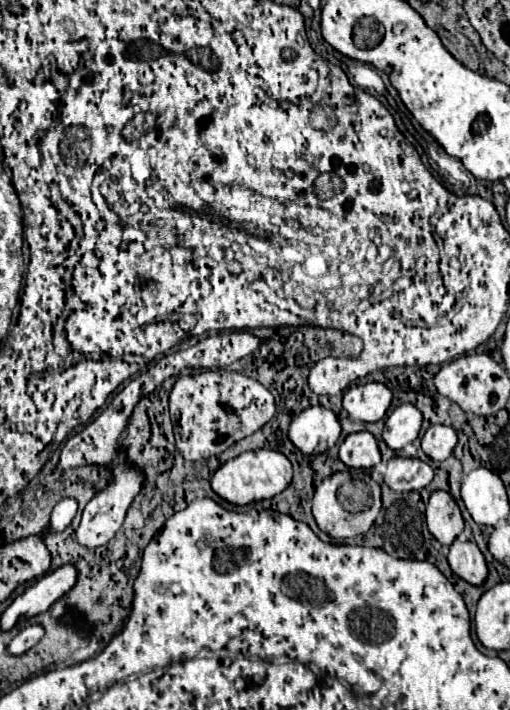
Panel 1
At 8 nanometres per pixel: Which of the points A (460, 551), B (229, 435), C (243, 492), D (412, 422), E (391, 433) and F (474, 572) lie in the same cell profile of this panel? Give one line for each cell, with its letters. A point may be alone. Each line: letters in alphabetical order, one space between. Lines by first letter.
A F
B
C
D E

